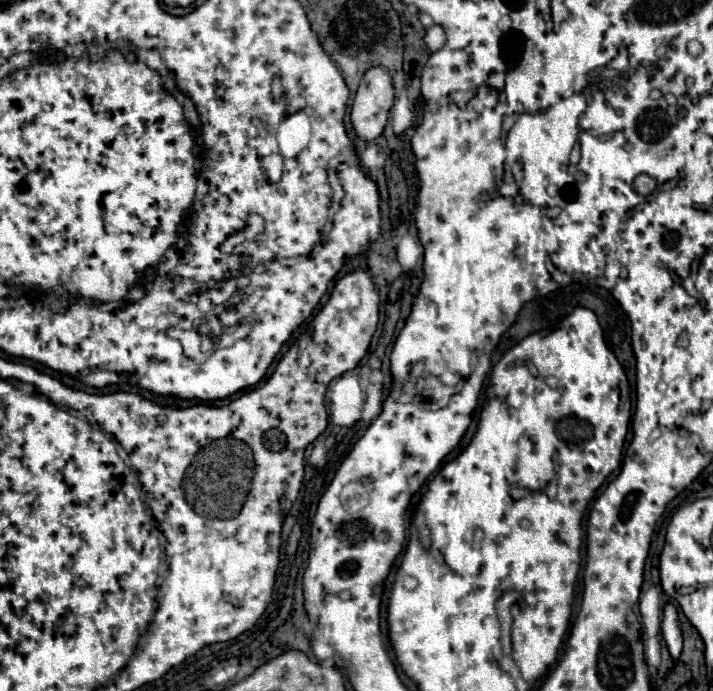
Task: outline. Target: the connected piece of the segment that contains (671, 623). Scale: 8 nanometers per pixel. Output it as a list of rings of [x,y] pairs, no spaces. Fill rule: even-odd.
[[[671,602],[665,604],[665,610],[663,610],[661,634],[663,634],[663,640],[667,644],[667,650],[669,650],[671,658],[677,660],[679,654],[681,654],[681,650],[683,650],[683,636],[681,636],[679,622],[677,622],[677,608]]]

